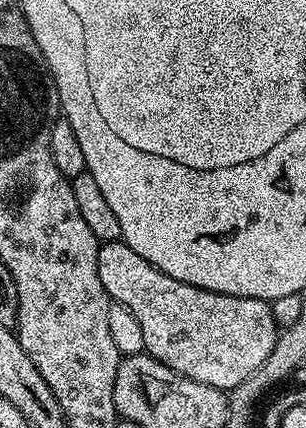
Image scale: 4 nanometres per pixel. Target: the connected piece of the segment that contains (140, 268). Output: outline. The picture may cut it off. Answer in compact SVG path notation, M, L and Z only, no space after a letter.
M122 240L106 241L100 246L99 283L103 283L116 304L127 307L131 315L135 315L143 331L145 352L159 359L159 363L171 367L171 371L179 371L179 375L195 379L195 383L207 383L207 387L215 387L215 371L221 371L223 355L237 355L237 347L275 347L279 330L271 315L270 302L254 297L223 295L179 283L179 279L171 279L171 275L163 275L163 271L151 267L143 255L135 255L135 251L131 251L131 247L127 247Z

